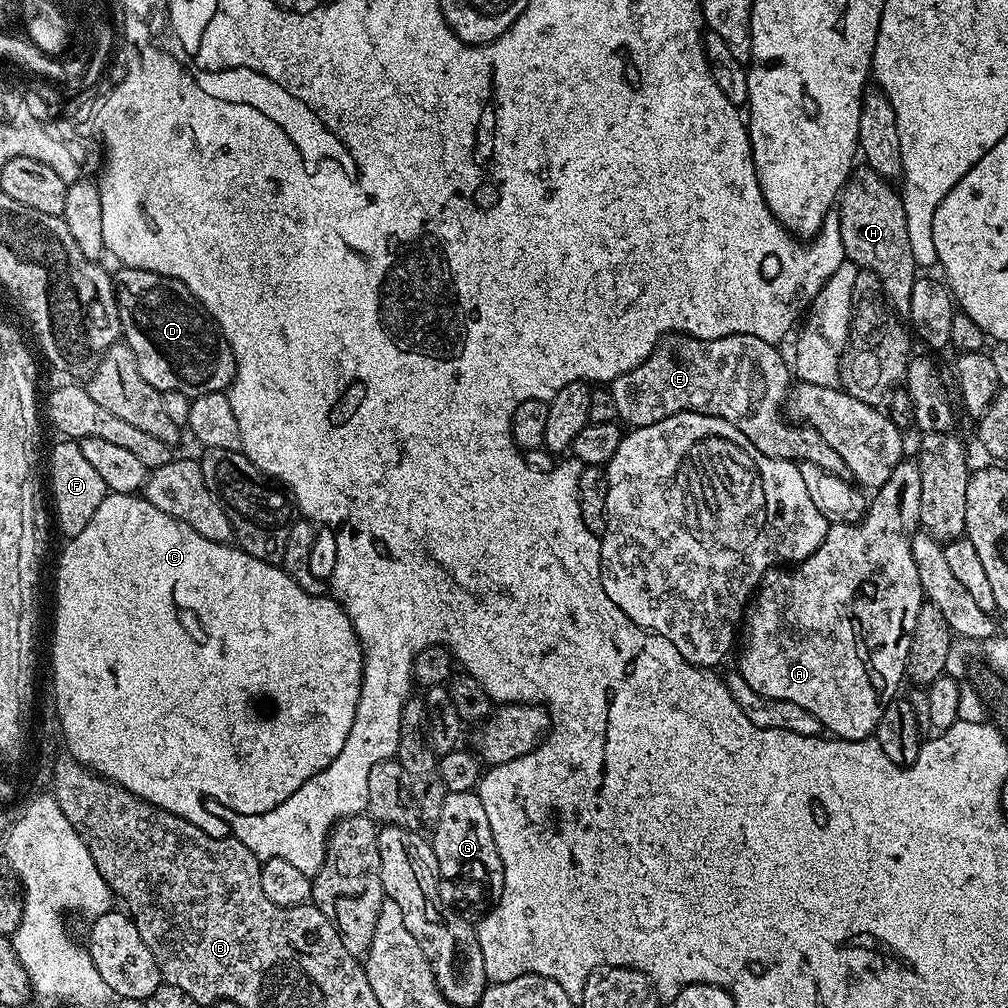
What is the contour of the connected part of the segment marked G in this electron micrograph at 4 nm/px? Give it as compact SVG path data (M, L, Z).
M479 791L447 793L441 818L431 829L430 843L438 858L441 877L452 880L456 888L466 899L472 900L479 894L480 888L488 891L489 901L499 900L504 885L504 867L494 846L494 834L490 830L490 821L486 818L486 809L482 807Z

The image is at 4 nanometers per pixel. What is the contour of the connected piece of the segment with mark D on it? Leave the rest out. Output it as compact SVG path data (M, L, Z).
M123 266L117 269L114 287L120 330L123 343L130 346L138 362L138 374L161 394L178 391L195 398L231 388L236 377L236 355L188 287L173 276L150 270Z

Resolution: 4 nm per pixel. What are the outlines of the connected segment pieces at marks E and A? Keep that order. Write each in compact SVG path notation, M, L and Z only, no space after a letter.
M669 334L656 343L655 350L641 364L634 366L634 370L611 381L610 395L616 407L616 415L632 428L662 422L662 418L670 418L679 412L701 412L707 416L717 416L742 430L742 434L746 434L746 438L750 438L750 442L754 442L754 446L758 446L758 450L770 458L808 461L828 472L843 473L845 467L842 458L838 458L838 450L834 450L834 446L830 446L816 428L793 422L782 411L790 391L790 364L784 361L780 350L777 345L762 342L762 338L754 338L754 334L734 334L717 340Z
M905 458L894 466L894 474L886 478L880 488L875 489L874 495L867 505L867 512L856 524L829 523L826 538L822 538L822 546L814 550L804 560L791 567L777 566L771 568L760 581L759 588L754 593L754 599L747 609L742 621L742 644L744 649L740 652L740 665L738 671L746 682L750 682L753 690L758 690L766 698L795 702L802 706L802 710L810 710L814 718L818 718L821 729L827 730L833 737L842 740L867 740L875 733L878 722L886 710L886 706L897 695L900 688L900 679L906 676L906 658L910 650L910 638L914 630L914 622L918 618L918 610L925 603L924 591L918 582L918 566L914 566L912 553L912 534L917 531L920 524L920 507L922 506L922 470L915 459Z

